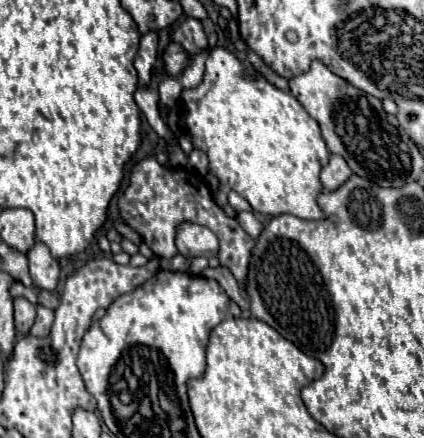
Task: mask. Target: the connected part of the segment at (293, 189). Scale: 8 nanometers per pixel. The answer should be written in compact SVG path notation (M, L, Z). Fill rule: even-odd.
M215 46L205 62L203 82L197 88L185 88L181 100L185 104L185 126L193 148L207 154L209 174L217 176L221 186L235 190L255 212L265 216L293 214L303 220L321 218L321 208L317 206L317 194L323 190L319 170L321 164L329 160L329 150L321 138L319 124L291 92L275 88L261 72L257 72L247 60L239 60L229 48Z

